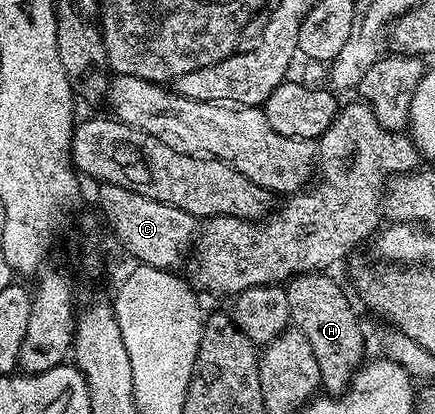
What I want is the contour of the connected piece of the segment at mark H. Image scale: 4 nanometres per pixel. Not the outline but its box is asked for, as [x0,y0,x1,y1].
[285,272,364,395]

